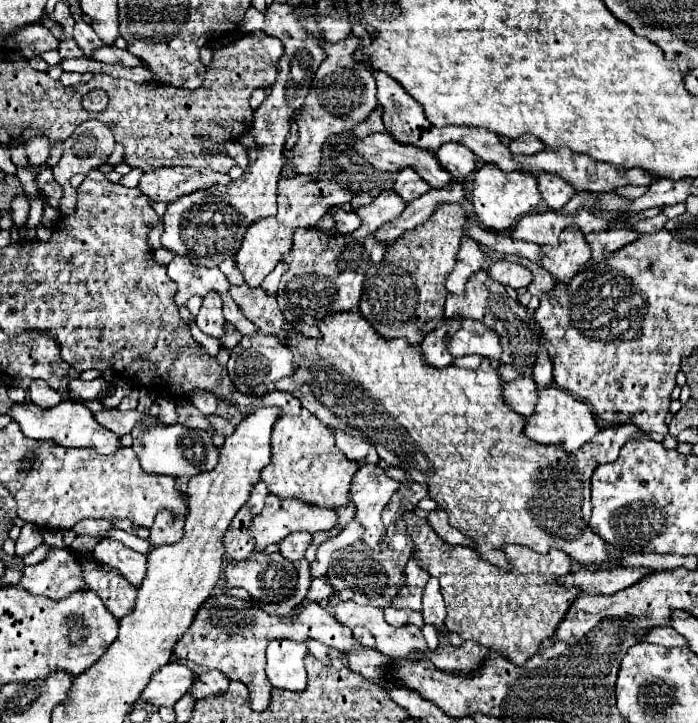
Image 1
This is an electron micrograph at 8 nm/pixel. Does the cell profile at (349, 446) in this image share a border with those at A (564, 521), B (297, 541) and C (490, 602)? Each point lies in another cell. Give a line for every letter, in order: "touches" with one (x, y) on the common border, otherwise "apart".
A: touches (364, 441)
B: apart
C: apart

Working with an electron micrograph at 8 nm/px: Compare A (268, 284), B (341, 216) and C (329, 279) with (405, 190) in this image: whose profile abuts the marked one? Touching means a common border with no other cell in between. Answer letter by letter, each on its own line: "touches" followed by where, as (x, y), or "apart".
A: apart
B: apart
C: touches (399, 196)

